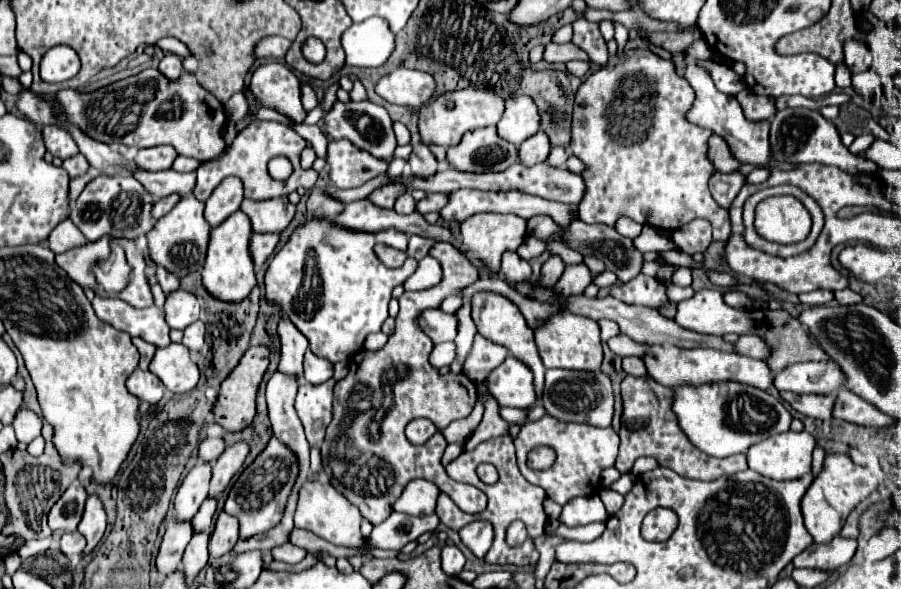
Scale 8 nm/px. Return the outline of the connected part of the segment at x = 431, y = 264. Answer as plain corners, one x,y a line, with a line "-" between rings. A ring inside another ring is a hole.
425,255
419,261
417,271
403,283
403,287
405,287
405,291
425,291
425,289
431,289
431,287
439,285
441,279
443,279
441,263
435,257

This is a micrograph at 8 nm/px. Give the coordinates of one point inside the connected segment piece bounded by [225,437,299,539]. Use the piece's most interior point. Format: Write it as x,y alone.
257,499

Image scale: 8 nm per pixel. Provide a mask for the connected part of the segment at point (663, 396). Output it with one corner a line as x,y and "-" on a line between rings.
627,375
621,383
621,395
623,395
623,419
621,419
621,445
619,445
619,455
615,467
621,473
629,473
635,459
649,455
659,461
659,465
673,467
677,473
689,479
699,479
699,481
713,481
723,475
733,475
737,471
745,471
745,455
735,455
735,457
725,457
725,459
715,459
703,455
691,441
683,435
683,431
677,427
675,413
671,411
671,399
673,399
673,389
667,389
651,377
631,377

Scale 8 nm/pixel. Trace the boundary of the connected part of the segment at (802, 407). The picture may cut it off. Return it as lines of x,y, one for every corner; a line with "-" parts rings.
781,393
781,397
799,413
813,417
813,419
831,419
835,395
795,395
795,393

